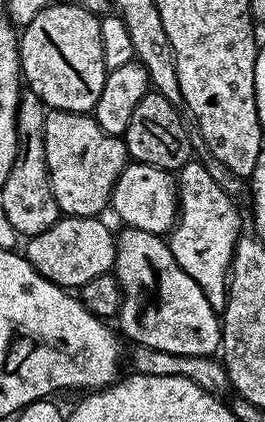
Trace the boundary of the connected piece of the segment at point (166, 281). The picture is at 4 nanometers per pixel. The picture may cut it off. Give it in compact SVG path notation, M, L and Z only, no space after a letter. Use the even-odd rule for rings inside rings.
M127 227L121 230L116 237L114 266L114 276L124 293L119 332L146 349L170 351L170 355L213 356L221 348L221 318L210 307L202 287L178 267L171 244L158 233Z

